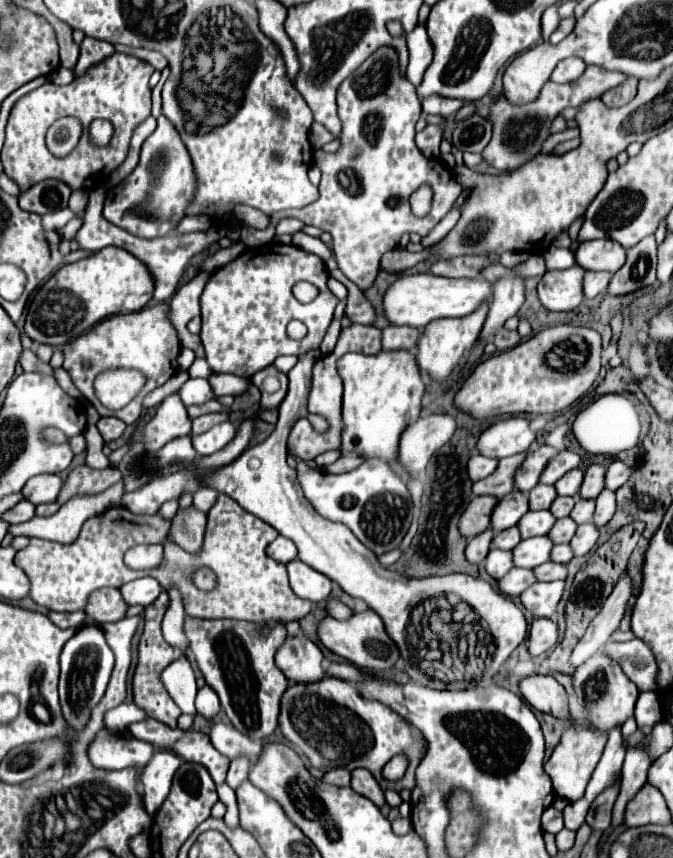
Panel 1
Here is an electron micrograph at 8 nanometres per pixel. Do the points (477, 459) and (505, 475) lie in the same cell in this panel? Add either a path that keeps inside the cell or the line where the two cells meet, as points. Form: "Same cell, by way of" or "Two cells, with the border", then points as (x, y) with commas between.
Two cells, with the border (474, 482), (477, 482), (481, 479), (485, 479), (485, 477), (492, 475), (493, 471), (497, 470), (499, 459)

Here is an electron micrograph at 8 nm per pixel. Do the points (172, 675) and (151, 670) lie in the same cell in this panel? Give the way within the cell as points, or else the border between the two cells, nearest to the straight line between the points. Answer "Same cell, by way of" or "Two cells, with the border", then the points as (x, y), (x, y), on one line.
Two cells, with the border (182, 714), (179, 707), (170, 698), (167, 690), (162, 686), (161, 673), (167, 665), (185, 655)

